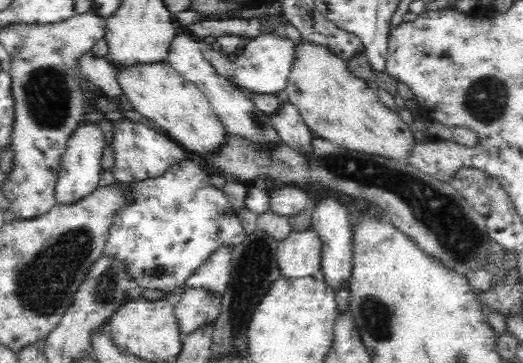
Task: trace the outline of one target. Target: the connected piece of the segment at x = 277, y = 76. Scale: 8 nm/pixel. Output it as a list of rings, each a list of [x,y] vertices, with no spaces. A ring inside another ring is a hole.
[[[259,35],[251,40],[248,45],[241,46],[233,62],[215,46],[202,45],[204,57],[215,67],[221,78],[228,80],[233,87],[243,91],[246,95],[276,95],[286,90],[288,72],[293,56],[293,42],[282,36]]]

